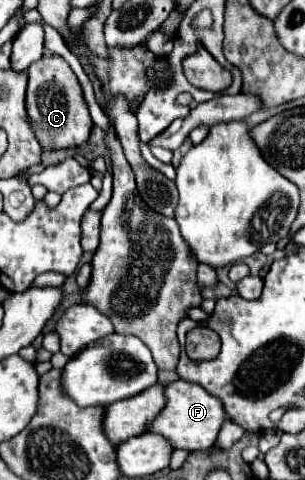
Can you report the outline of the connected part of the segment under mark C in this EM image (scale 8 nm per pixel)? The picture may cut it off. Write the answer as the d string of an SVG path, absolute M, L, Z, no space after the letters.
M45 56L35 62L29 70L29 86L27 86L27 118L33 122L33 132L41 142L43 150L63 150L83 146L89 140L93 120L89 116L87 104L83 100L83 90L77 82L77 76L69 68L69 64L61 56Z

